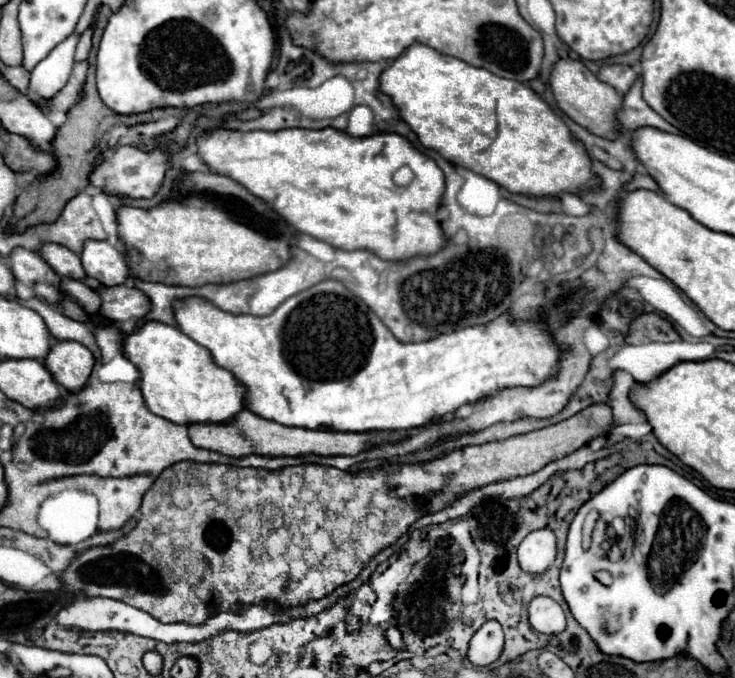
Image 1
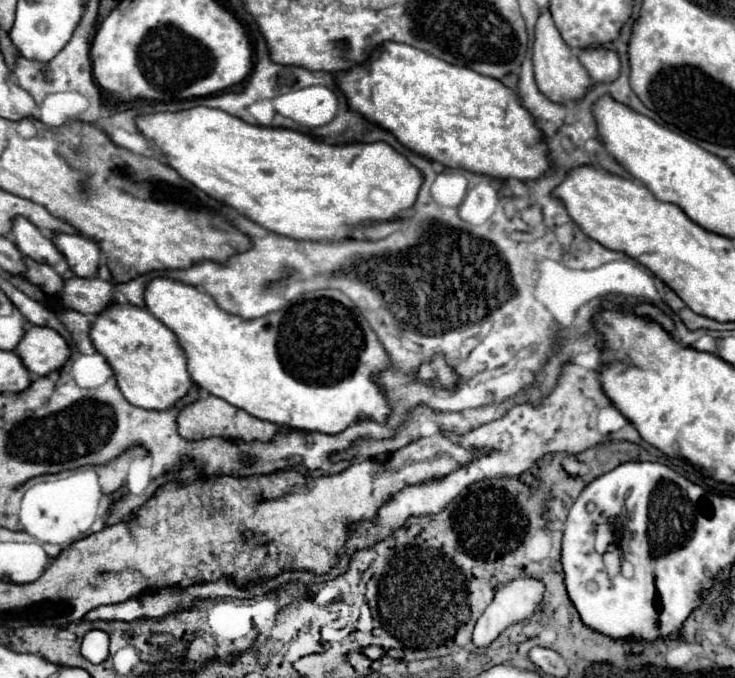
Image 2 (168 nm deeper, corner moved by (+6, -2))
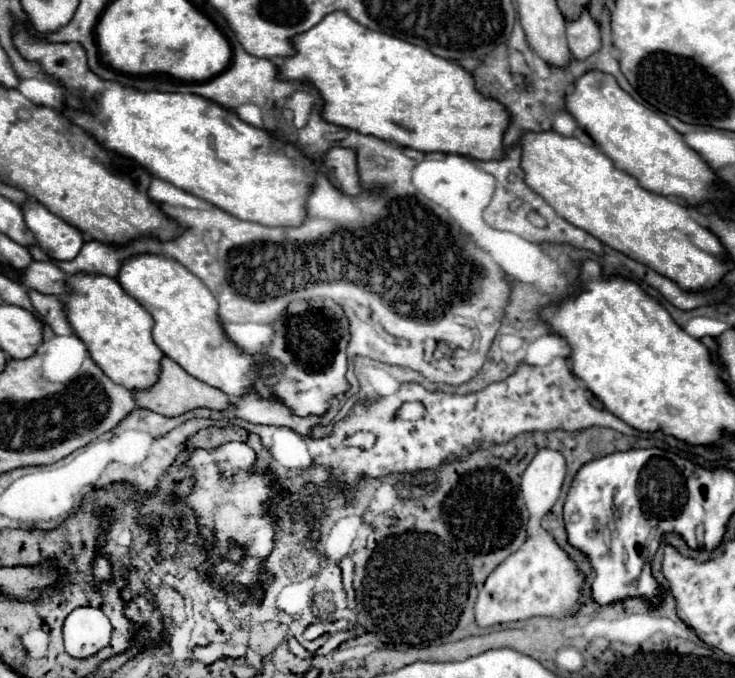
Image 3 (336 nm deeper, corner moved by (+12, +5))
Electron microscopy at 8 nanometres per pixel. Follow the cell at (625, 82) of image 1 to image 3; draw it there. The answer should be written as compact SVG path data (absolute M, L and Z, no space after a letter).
M582 12L582 16L576 22L568 22L566 24L566 36L568 36L568 46L570 52L576 60L586 60L592 54L596 54L602 46L600 40L600 28L598 24L592 20L592 16L586 12Z

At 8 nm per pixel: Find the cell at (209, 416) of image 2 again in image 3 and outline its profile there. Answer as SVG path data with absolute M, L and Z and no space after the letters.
M166 358L162 360L162 374L158 378L158 382L146 390L146 392L134 392L136 396L136 402L140 408L146 408L146 410L152 410L152 412L158 412L162 416L168 416L168 418L176 418L176 416L182 416L190 410L196 410L196 408L210 408L210 410L226 410L230 406L230 398L220 392L218 388L212 388L196 378L192 378L190 374L186 374L174 360Z

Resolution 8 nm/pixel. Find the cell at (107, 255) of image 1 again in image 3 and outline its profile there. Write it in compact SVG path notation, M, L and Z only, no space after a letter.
M38 202L24 204L26 226L38 240L38 246L54 260L74 260L84 246L84 236L78 228L54 216Z

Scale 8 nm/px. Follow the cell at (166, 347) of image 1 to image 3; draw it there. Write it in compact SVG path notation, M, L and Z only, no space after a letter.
M76 274L68 278L68 286L72 290L64 298L68 320L76 336L86 344L92 360L112 382L130 392L152 388L160 378L160 364L164 358L164 352L152 340L152 316L128 296L114 278Z

